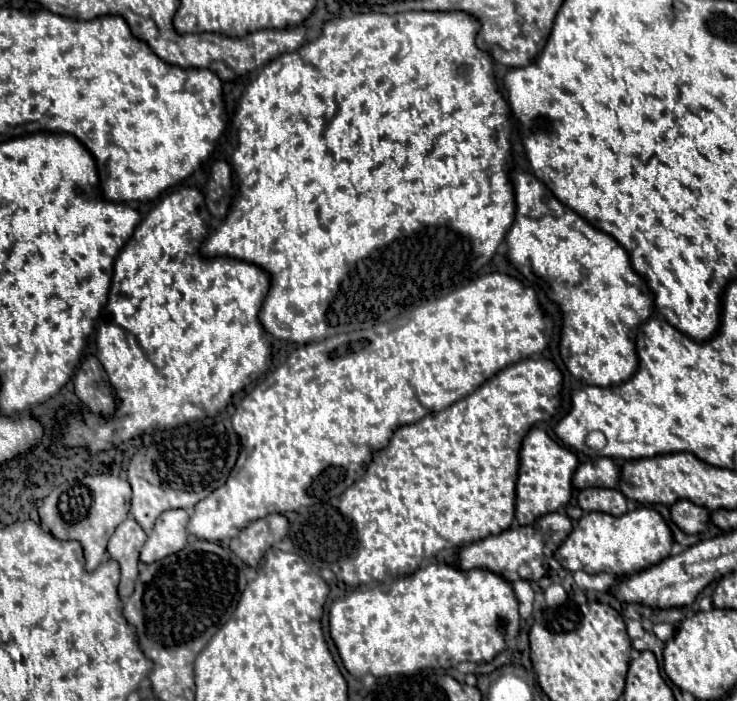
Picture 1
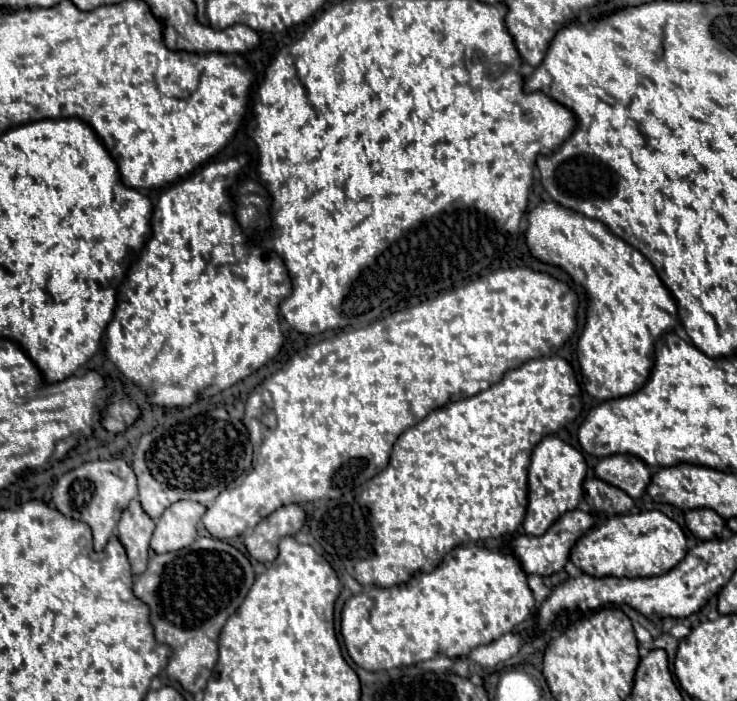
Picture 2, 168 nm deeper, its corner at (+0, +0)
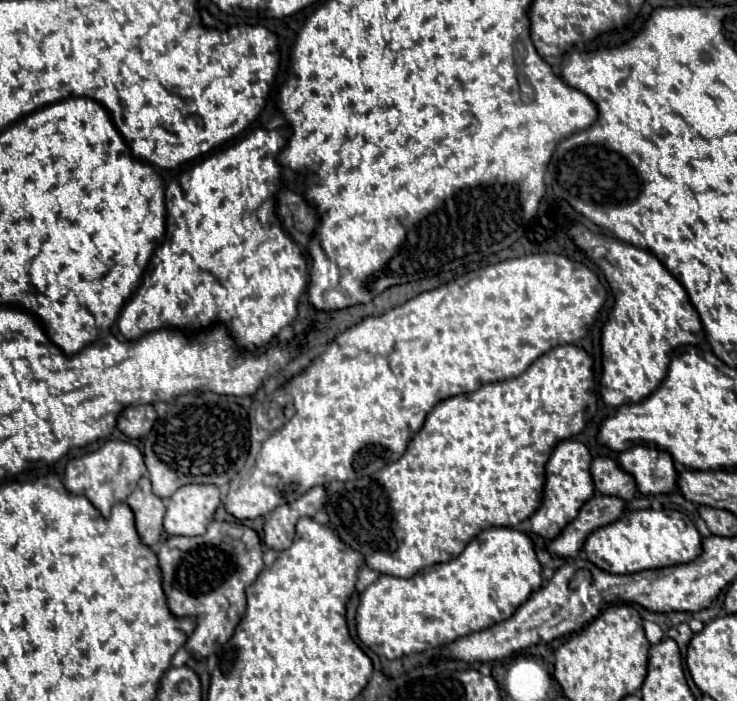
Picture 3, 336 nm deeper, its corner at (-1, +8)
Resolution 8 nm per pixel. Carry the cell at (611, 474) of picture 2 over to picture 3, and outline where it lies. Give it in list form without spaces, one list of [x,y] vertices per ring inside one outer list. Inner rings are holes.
[[[634,446],[618,456],[620,466],[636,478],[642,494],[670,494],[676,490],[676,464],[666,450]]]

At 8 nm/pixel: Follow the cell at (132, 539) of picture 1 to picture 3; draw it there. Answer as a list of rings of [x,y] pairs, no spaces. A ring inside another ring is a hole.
[[[142,476],[138,482],[138,488],[126,498],[128,506],[134,512],[138,534],[142,536],[144,544],[156,546],[162,534],[162,520],[166,514],[164,502],[152,492],[152,484],[148,476]]]

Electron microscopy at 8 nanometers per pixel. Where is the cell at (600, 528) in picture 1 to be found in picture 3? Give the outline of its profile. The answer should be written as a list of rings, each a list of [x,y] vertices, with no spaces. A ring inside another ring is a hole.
[[[632,510],[628,516],[594,530],[584,550],[588,560],[610,574],[634,574],[648,568],[666,568],[692,562],[702,552],[702,536],[688,516],[672,510]]]

